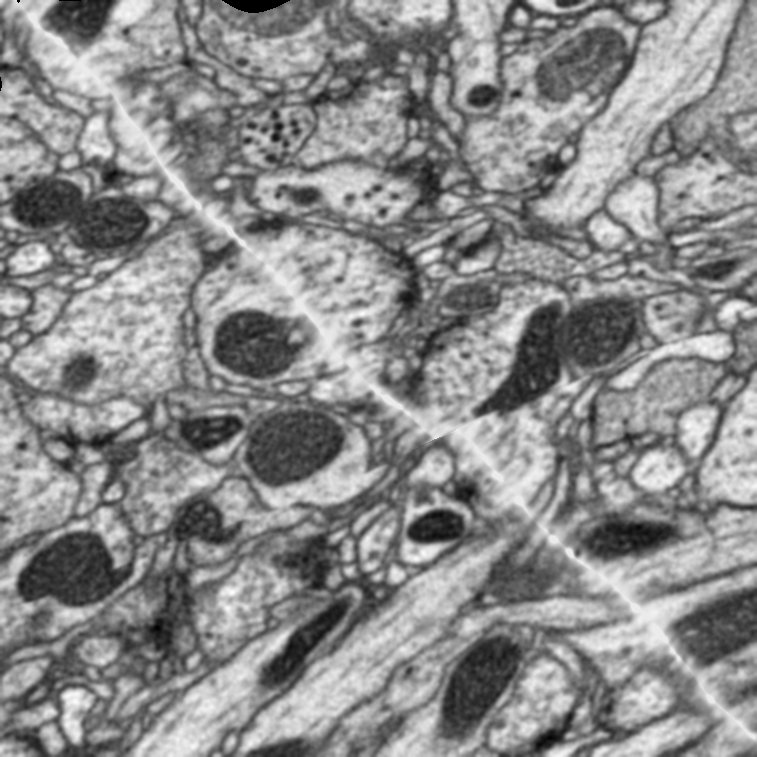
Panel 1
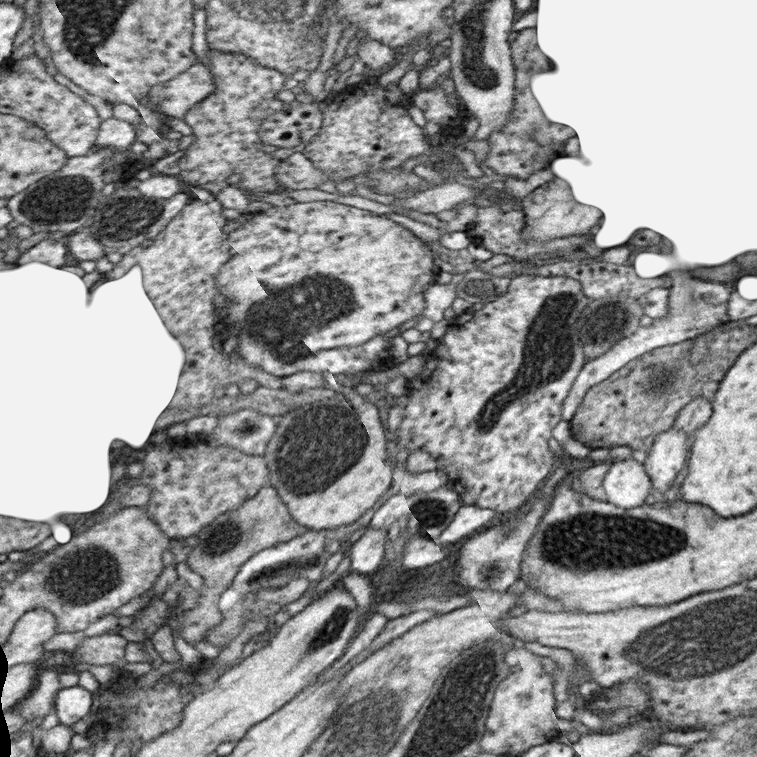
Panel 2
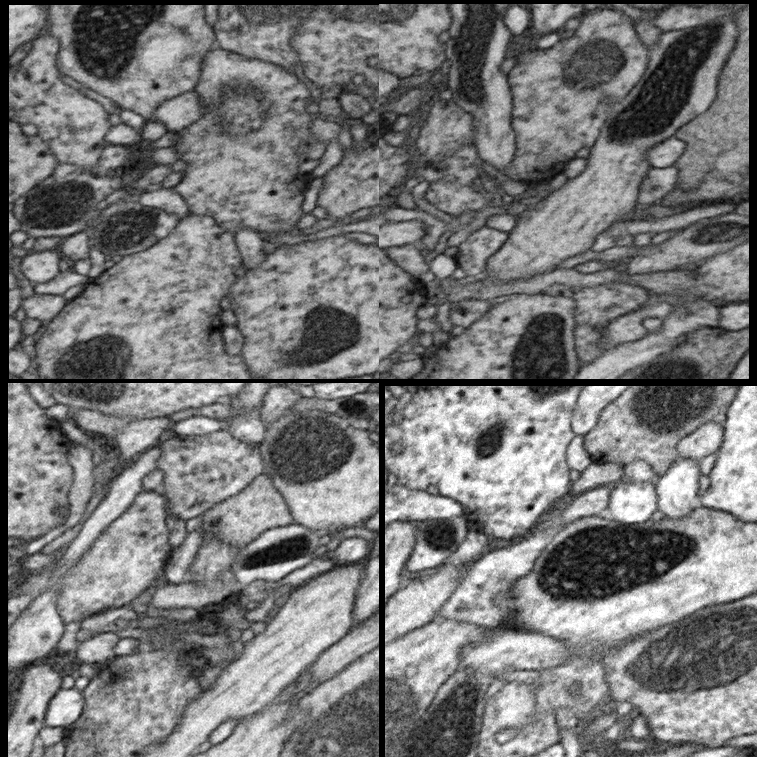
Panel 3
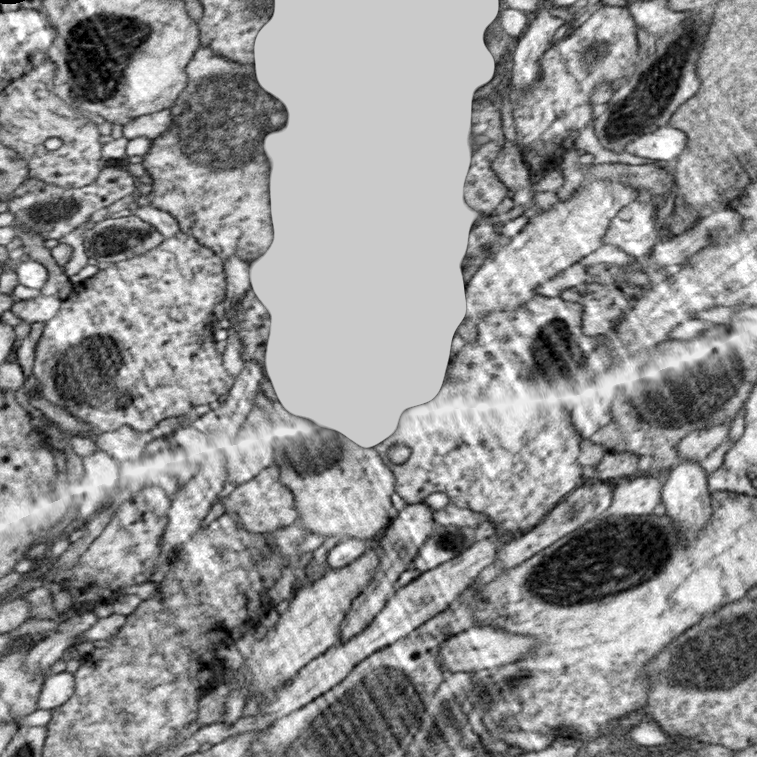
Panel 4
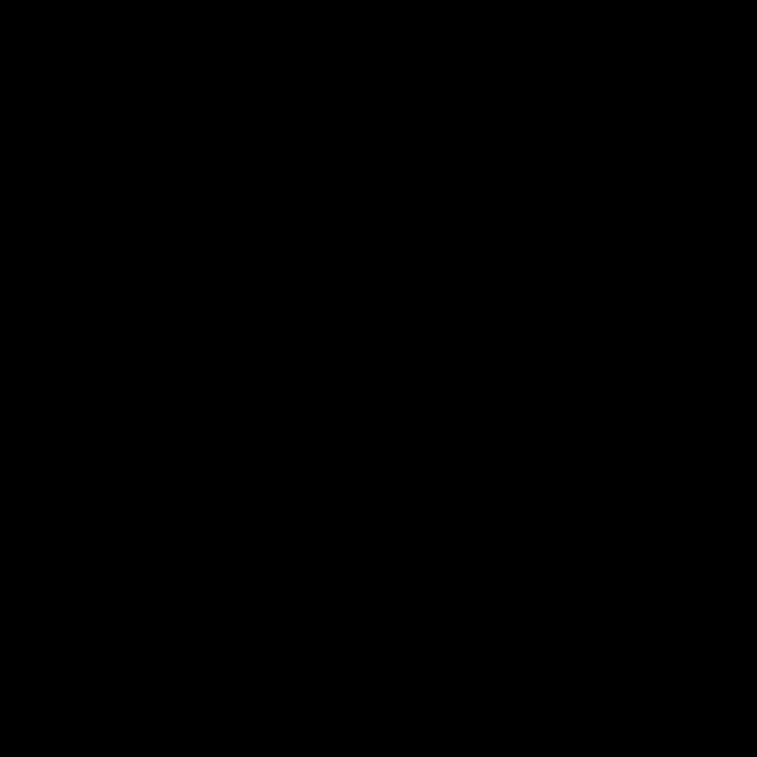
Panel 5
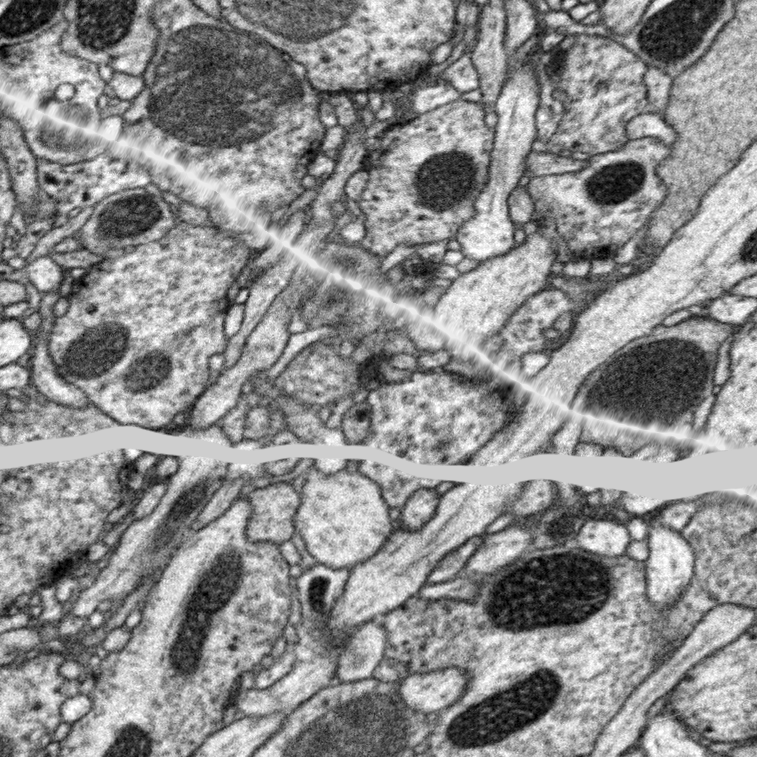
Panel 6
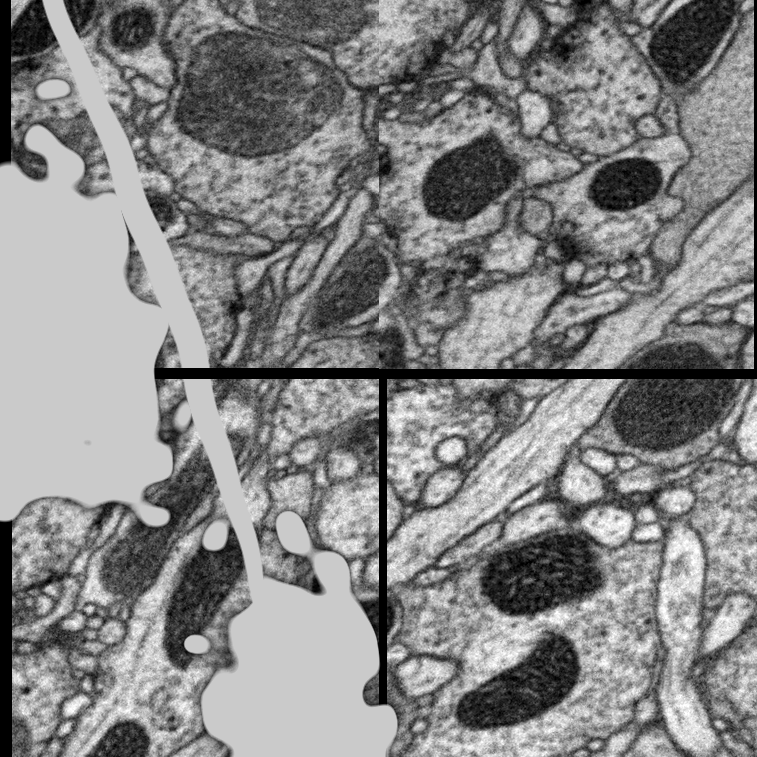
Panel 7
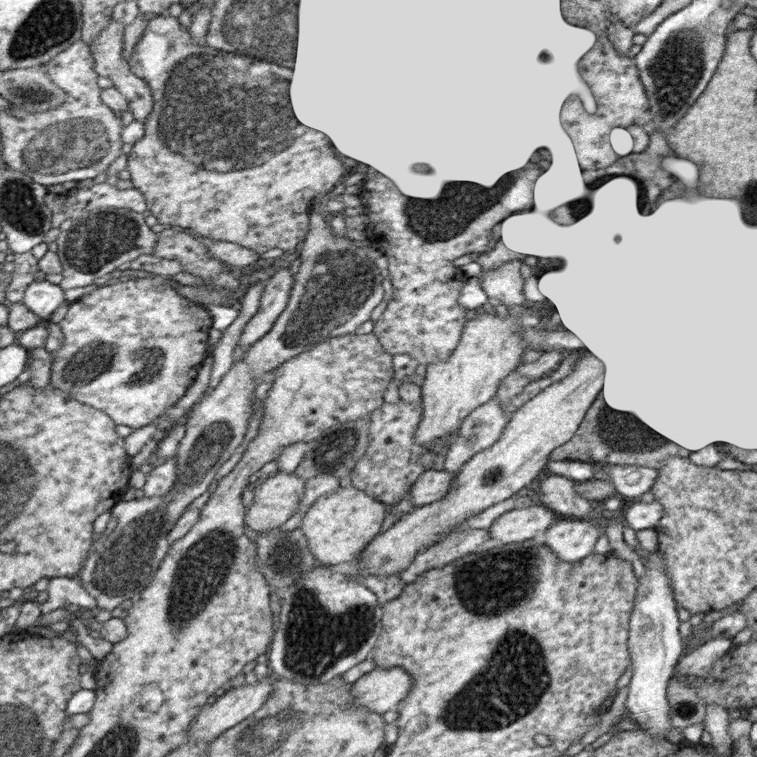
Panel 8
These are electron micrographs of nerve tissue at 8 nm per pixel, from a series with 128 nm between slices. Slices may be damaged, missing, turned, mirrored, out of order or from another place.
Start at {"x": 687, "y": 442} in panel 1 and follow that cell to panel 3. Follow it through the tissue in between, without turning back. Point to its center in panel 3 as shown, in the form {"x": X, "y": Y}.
{"x": 677, "y": 491}

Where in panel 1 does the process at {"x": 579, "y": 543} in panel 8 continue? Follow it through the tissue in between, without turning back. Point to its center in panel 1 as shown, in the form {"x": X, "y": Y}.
{"x": 660, "y": 469}

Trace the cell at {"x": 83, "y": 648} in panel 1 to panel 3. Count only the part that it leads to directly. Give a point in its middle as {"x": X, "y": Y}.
{"x": 100, "y": 649}

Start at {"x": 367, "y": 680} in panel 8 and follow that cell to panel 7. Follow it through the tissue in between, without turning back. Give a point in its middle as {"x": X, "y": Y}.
{"x": 419, "y": 676}

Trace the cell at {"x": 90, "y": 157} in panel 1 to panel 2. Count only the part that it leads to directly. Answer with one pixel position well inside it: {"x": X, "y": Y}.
{"x": 114, "y": 133}

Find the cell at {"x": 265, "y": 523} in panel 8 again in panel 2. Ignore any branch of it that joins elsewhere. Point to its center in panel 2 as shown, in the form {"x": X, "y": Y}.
{"x": 262, "y": 523}

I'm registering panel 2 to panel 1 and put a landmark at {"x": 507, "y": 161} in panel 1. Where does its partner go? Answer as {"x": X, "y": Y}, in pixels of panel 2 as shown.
{"x": 518, "y": 147}

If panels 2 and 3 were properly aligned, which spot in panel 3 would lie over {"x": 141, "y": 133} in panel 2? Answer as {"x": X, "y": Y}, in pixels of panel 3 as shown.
{"x": 144, "y": 134}

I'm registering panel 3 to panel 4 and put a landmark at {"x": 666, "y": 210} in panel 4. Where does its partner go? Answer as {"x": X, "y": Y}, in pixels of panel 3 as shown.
{"x": 655, "y": 216}

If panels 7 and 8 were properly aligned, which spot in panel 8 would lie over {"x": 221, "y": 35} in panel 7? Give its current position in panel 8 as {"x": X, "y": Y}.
{"x": 195, "y": 51}

